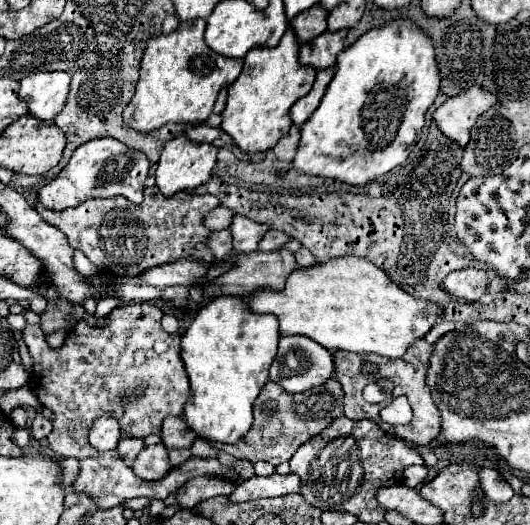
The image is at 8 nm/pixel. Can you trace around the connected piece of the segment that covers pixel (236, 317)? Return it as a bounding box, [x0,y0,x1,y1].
[181,295,279,443]

